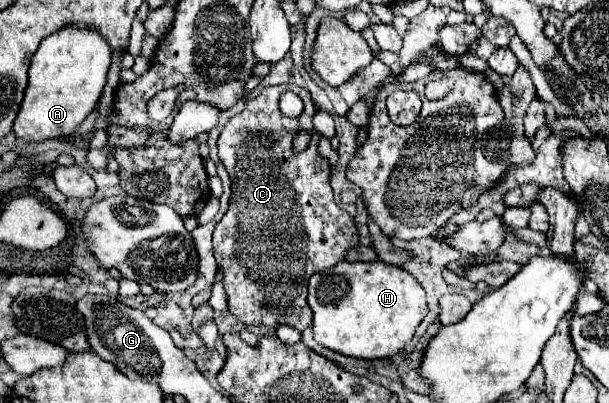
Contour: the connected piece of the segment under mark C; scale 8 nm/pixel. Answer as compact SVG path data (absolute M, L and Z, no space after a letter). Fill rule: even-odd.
M296 84L266 86L254 98L246 100L244 110L228 120L218 138L218 154L232 180L232 198L228 212L214 230L214 256L224 272L228 300L246 300L246 304L240 302L242 306L236 308L238 316L252 316L254 324L262 324L272 332L280 322L300 332L306 330L312 324L312 310L306 302L308 278L342 262L346 252L358 246L354 218L332 198L330 164L318 154L320 134L312 126L314 112L316 108L308 90ZM286 90L296 92L304 102L304 112L298 118L288 118L278 108L278 100ZM298 132L310 134L310 144L302 152L294 152L292 148Z

